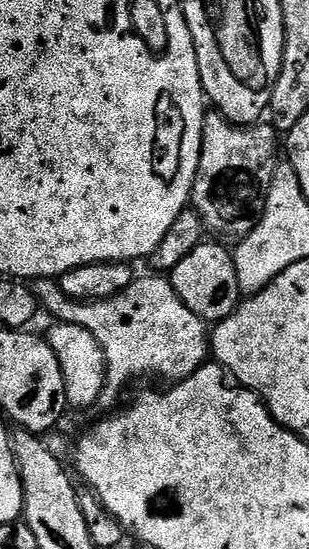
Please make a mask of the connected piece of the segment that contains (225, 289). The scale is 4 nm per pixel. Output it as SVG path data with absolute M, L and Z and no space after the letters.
M204 243L189 251L189 255L185 255L185 259L181 259L181 263L177 263L177 267L169 274L170 283L181 301L206 323L224 321L241 300L232 250L223 246L226 244L215 244L219 245Z

